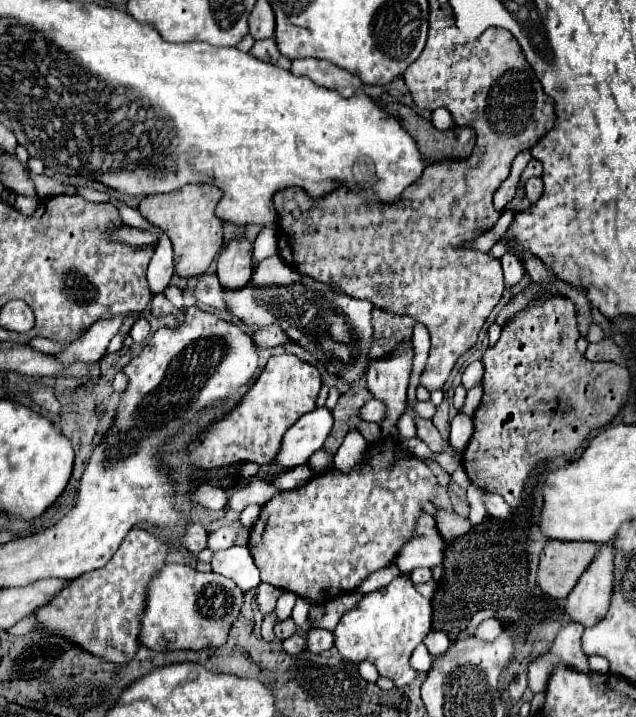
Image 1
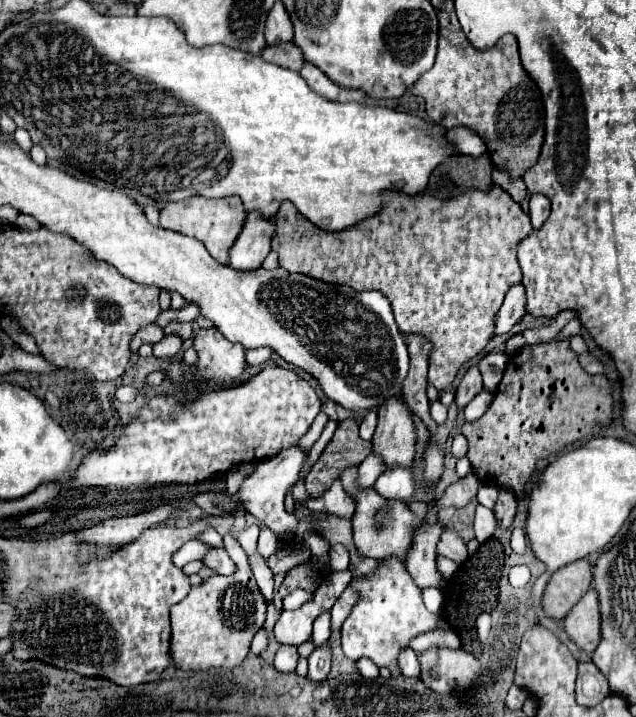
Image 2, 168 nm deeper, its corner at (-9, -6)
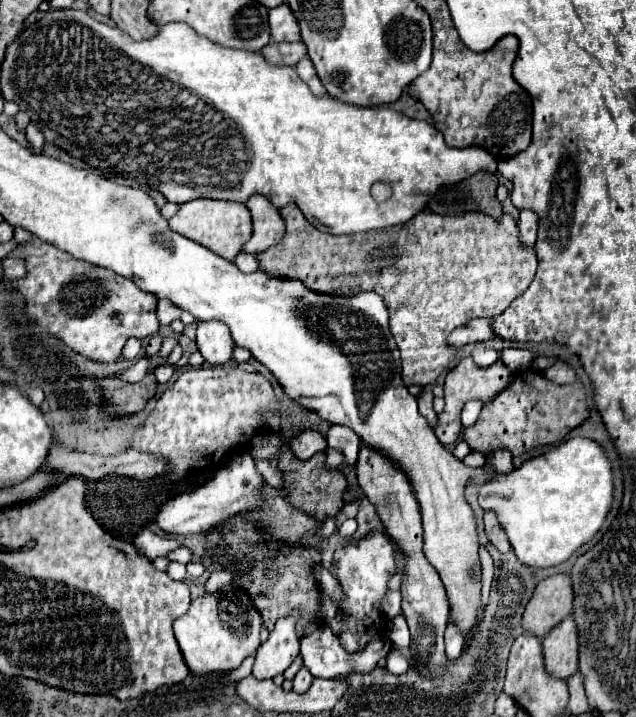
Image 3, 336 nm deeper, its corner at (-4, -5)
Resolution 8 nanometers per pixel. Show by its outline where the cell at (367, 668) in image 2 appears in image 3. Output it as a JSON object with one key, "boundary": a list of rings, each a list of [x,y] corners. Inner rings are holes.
{"boundary":[[[318,624],[308,636],[302,638],[302,658],[304,658],[304,666],[316,676],[316,678],[334,678],[334,676],[348,676],[348,674],[354,674],[354,672],[360,672],[360,674],[370,674],[378,660],[384,658],[390,650],[390,640],[388,638],[378,638],[378,640],[372,640],[362,652],[356,652],[356,654],[348,654],[342,646],[340,646],[340,640],[338,636],[334,634],[332,636],[332,630],[328,624]]]}

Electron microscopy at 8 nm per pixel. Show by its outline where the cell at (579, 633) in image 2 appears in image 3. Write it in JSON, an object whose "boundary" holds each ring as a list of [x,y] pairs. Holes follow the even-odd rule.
{"boundary":[[[574,614],[566,616],[542,640],[546,670],[556,678],[570,678],[578,670],[578,626]]]}

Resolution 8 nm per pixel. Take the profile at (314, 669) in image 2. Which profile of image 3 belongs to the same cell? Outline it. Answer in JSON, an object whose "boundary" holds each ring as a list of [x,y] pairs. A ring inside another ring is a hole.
{"boundary":[[[300,668],[300,672],[294,676],[294,692],[298,694],[304,694],[308,688],[310,688],[310,682],[314,680],[314,676],[310,674],[308,668]]]}

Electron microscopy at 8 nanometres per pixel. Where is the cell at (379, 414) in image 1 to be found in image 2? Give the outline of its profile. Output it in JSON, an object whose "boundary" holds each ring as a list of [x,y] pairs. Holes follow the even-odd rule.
{"boundary":[[[369,413],[369,415],[361,421],[361,425],[359,425],[359,435],[361,435],[361,439],[369,441],[369,439],[373,437],[375,425],[377,425],[377,413]]]}

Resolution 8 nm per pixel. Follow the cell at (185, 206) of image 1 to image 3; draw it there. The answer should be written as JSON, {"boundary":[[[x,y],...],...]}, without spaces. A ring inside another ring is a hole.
{"boundary":[[[198,198],[198,200],[190,200],[190,202],[182,204],[178,208],[178,212],[168,220],[168,226],[174,232],[206,246],[208,250],[216,252],[218,256],[222,256],[226,260],[234,260],[238,256],[240,248],[244,246],[244,242],[252,234],[250,210],[244,204],[228,202],[228,200],[208,200],[208,198]]]}

